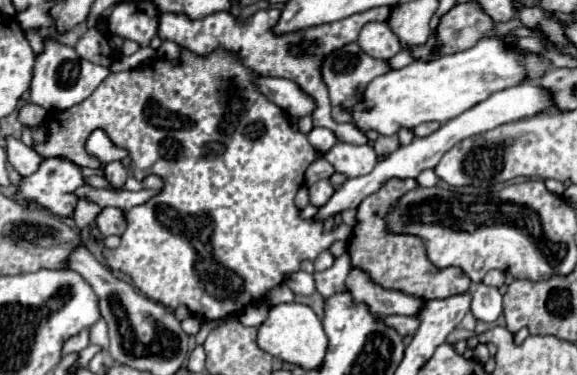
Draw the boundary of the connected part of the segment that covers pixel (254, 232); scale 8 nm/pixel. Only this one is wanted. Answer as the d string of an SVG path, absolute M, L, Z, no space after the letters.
M181 49L181 57L179 57L179 65L173 65L165 59L155 59L153 63L145 65L145 67L137 67L131 71L119 71L119 73L111 73L97 89L95 93L91 93L91 97L87 97L83 103L73 105L71 109L65 111L57 111L51 113L45 121L45 125L49 127L49 139L41 145L33 145L35 151L39 151L43 157L57 157L63 155L71 161L75 161L81 167L89 167L97 169L101 163L91 157L85 150L85 139L89 137L89 133L99 127L105 129L107 135L111 137L111 141L117 147L127 149L129 159L131 159L131 173L135 179L147 179L149 175L157 175L165 181L163 189L151 197L151 201L137 205L135 209L127 211L127 229L121 235L121 245L117 249L105 249L107 261L111 265L111 269L119 269L123 273L127 273L135 287L147 295L149 299L163 303L167 307L179 307L179 305L187 305L193 315L201 317L203 321L211 321L211 319L221 319L225 315L239 315L239 311L243 311L247 305L255 303L257 299L261 299L269 289L273 289L275 285L283 283L287 275L299 271L299 265L303 259L315 259L321 251L325 251L335 239L349 239L351 237L351 227L341 223L337 229L333 231L323 231L323 223L315 223L311 219L301 219L299 217L299 209L295 207L293 199L299 191L299 187L303 185L303 173L309 167L309 163L313 163L315 159L319 159L319 153L311 147L311 143L307 141L307 137L301 131L293 131L287 113L283 113L283 109L279 109L275 103L271 103L267 97L263 97L253 85L253 71L249 71L245 65L241 65L241 61L227 51L215 51L207 57L199 57L187 49Z

